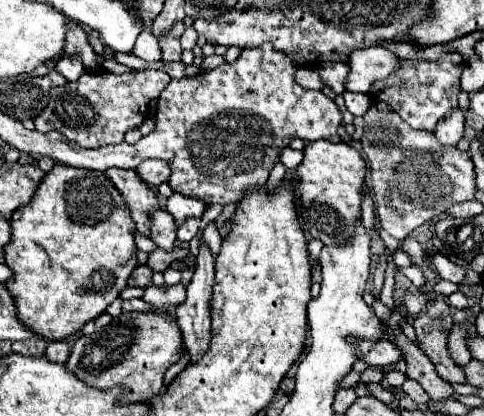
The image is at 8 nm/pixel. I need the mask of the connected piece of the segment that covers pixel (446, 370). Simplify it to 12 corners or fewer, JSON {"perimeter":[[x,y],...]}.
{"perimeter":[[444,301],[414,321],[422,351],[448,383],[466,383],[448,355],[450,307]]}

